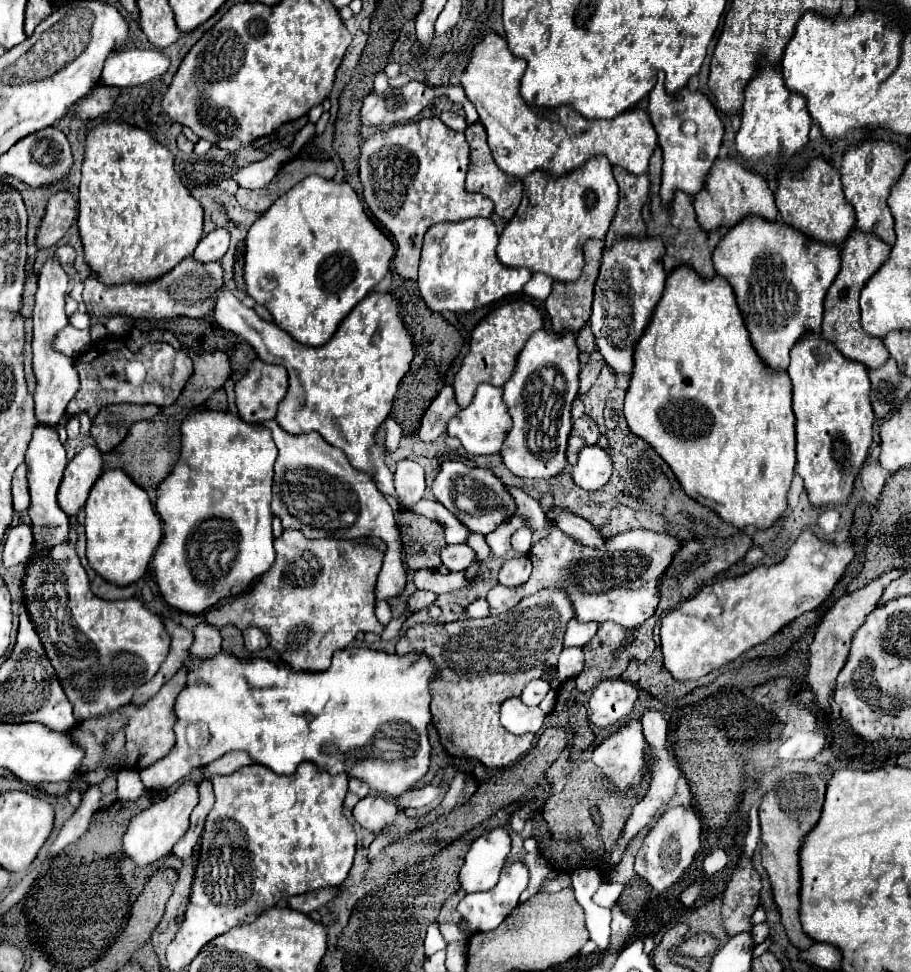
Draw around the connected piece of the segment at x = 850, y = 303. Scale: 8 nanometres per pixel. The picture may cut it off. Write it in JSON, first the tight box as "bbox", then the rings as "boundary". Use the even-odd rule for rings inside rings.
{"bbox":[822,229,890,369],"boundary":[[[852,229],[850,235],[846,237],[846,241],[842,243],[842,269],[836,275],[832,287],[826,293],[824,299],[824,319],[822,319],[822,337],[828,341],[834,341],[836,347],[840,349],[840,353],[844,353],[848,359],[860,361],[864,363],[868,369],[876,369],[880,367],[886,359],[888,359],[888,349],[884,345],[882,339],[878,337],[870,337],[868,333],[864,333],[862,325],[860,325],[860,307],[858,307],[858,297],[862,287],[866,285],[868,277],[874,275],[874,269],[878,269],[882,265],[882,261],[886,261],[890,251],[890,245],[880,241],[880,237],[876,233],[862,233],[860,229]]]}

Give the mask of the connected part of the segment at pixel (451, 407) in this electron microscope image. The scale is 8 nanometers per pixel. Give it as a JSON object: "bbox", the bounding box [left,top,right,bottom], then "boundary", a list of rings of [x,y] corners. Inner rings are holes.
{"bbox":[418,385,460,441],"boundary":[[[446,385],[442,387],[442,391],[438,393],[438,397],[432,401],[432,405],[428,407],[428,411],[424,413],[422,419],[422,427],[418,431],[418,437],[422,441],[434,441],[438,439],[444,431],[448,421],[460,411],[460,405],[454,399],[454,387]]]}

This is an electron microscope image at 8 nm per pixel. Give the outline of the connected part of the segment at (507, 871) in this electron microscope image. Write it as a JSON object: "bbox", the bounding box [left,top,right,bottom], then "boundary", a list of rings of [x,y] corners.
{"bbox":[458,863,528,931],"boundary":[[[514,863],[502,869],[500,881],[490,891],[466,893],[458,903],[458,913],[470,923],[470,931],[492,931],[518,905],[520,893],[528,885],[528,869]]]}

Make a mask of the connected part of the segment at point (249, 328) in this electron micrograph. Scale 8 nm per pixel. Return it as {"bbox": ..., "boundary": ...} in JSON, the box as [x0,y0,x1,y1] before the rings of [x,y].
{"bbox":[212,291,416,501],"boundary":[[[230,291],[220,293],[220,297],[216,299],[216,309],[214,309],[212,317],[216,319],[218,325],[222,325],[224,329],[236,333],[240,339],[248,341],[256,349],[256,353],[258,353],[258,357],[262,361],[266,361],[266,363],[270,361],[274,365],[286,367],[288,377],[290,377],[290,391],[288,391],[288,397],[282,401],[282,405],[278,409],[278,415],[276,415],[276,421],[282,425],[284,431],[288,431],[292,435],[318,431],[330,445],[342,449],[346,453],[348,461],[356,469],[372,473],[378,489],[384,495],[390,495],[390,497],[394,497],[398,501],[396,491],[394,491],[392,473],[386,467],[386,453],[384,453],[382,447],[378,447],[374,443],[374,433],[384,423],[384,419],[390,415],[398,383],[408,373],[410,363],[414,359],[416,347],[414,347],[414,337],[410,335],[410,331],[408,331],[408,327],[404,323],[400,303],[392,293],[370,291],[352,309],[352,313],[340,323],[334,337],[322,347],[306,347],[306,345],[298,343],[288,333],[282,333],[282,329],[276,327],[274,323],[262,321],[254,313],[254,309],[244,307]]]}

